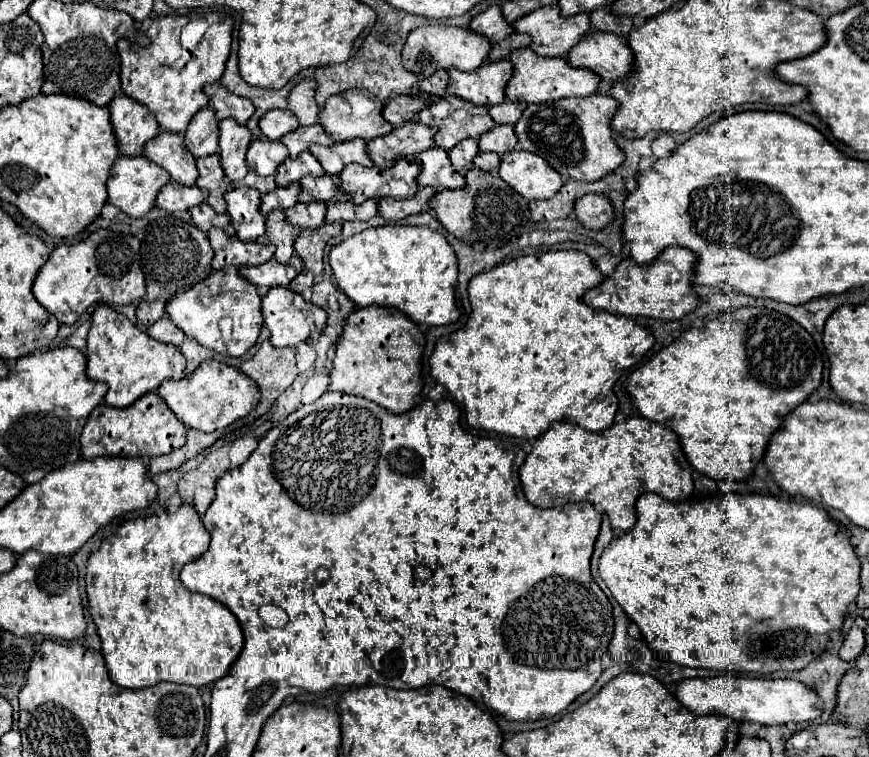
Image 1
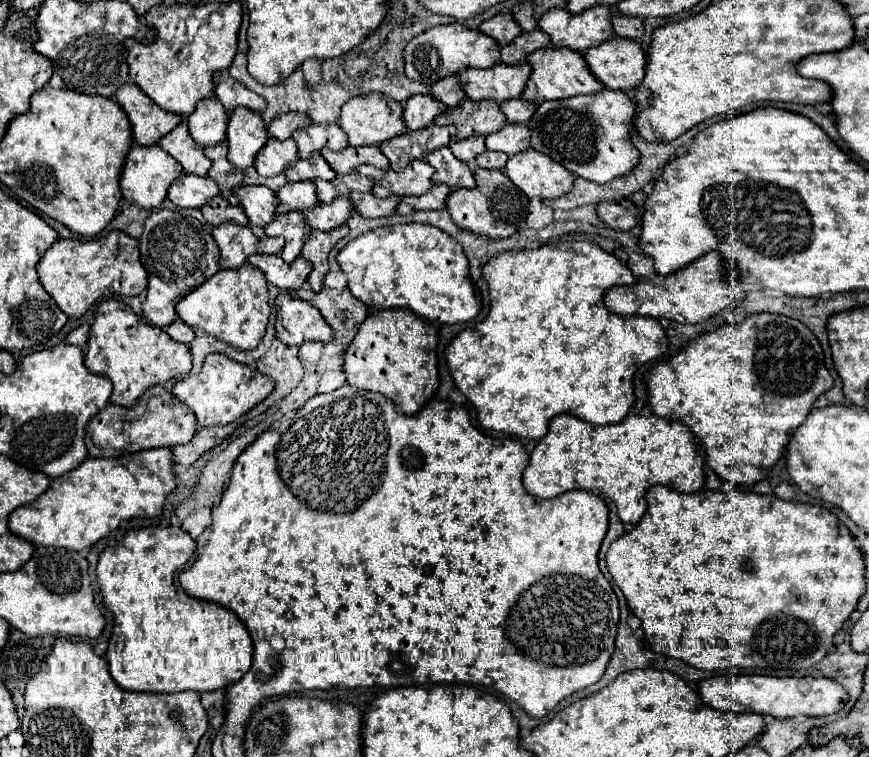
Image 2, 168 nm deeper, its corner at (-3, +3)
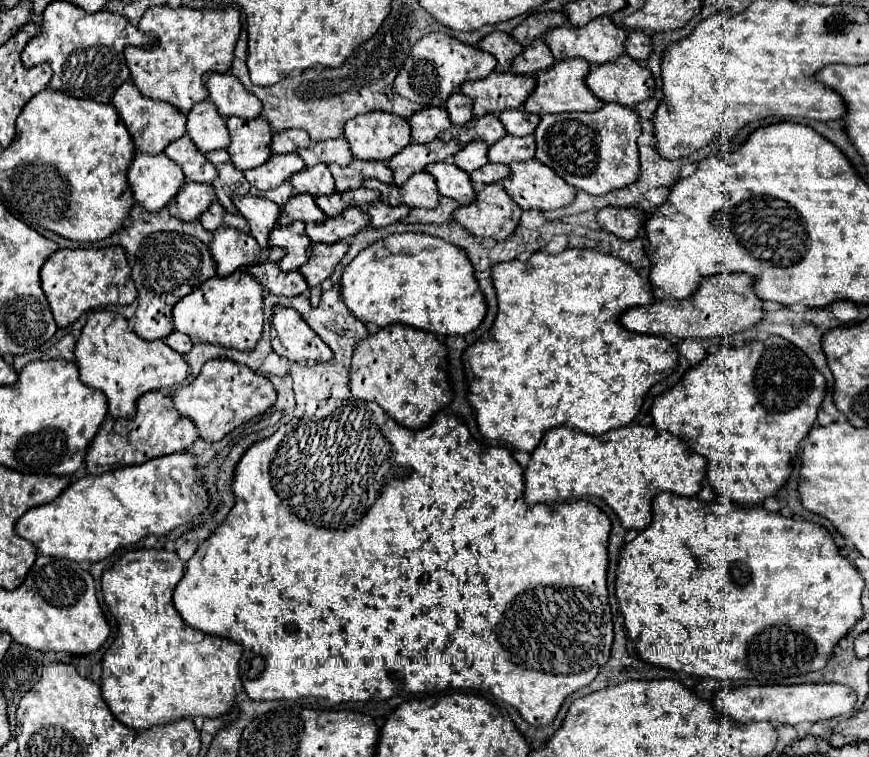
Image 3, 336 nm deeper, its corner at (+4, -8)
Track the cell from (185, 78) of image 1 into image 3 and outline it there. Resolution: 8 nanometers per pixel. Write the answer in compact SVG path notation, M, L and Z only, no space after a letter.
M154 5L142 15L138 29L144 33L154 33L158 37L158 45L154 49L124 49L134 85L144 97L172 103L188 113L196 103L208 99L208 89L202 81L204 73L226 73L230 69L240 35L240 11L232 5L224 9L172 9L168 5Z

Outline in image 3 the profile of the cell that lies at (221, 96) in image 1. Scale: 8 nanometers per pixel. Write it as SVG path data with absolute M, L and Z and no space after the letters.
M208 73L204 83L222 117L236 115L242 119L256 119L260 115L260 99L246 91L244 85L230 73Z

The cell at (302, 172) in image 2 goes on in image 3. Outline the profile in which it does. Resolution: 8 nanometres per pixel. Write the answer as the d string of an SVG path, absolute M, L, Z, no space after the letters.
M326 163L308 167L306 171L300 171L300 173L292 175L290 183L296 189L296 193L308 193L308 195L314 195L314 197L336 193L334 177L332 177Z

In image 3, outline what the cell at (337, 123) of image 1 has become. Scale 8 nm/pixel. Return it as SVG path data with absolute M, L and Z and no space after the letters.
M364 113L350 119L344 137L356 159L390 161L398 151L412 143L410 125L394 113Z

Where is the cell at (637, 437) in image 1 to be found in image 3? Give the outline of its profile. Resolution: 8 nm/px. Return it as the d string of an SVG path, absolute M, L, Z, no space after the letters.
M626 425L600 437L556 427L544 433L532 453L532 461L524 473L524 497L530 505L566 501L570 497L602 497L626 529L642 531L652 521L652 499L656 493L664 491L694 497L702 489L706 463L704 455L694 453L684 441L676 439L676 435L656 427Z

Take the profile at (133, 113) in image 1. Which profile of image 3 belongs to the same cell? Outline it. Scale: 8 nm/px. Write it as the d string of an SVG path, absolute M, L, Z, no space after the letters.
M126 81L112 97L112 105L118 109L126 129L130 131L134 145L142 153L160 153L164 151L172 141L180 139L186 133L186 113L182 113L178 107L164 103L164 101L152 101L144 97L132 81Z

